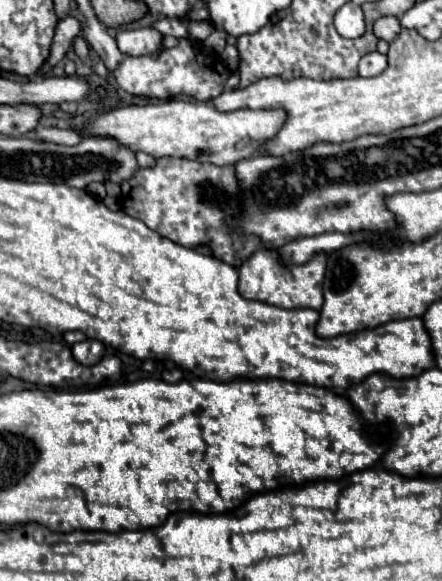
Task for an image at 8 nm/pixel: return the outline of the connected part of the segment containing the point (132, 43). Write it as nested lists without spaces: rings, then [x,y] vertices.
[[[154,27],[134,29],[134,31],[120,31],[116,35],[118,49],[124,55],[154,55],[160,51],[164,35]]]

